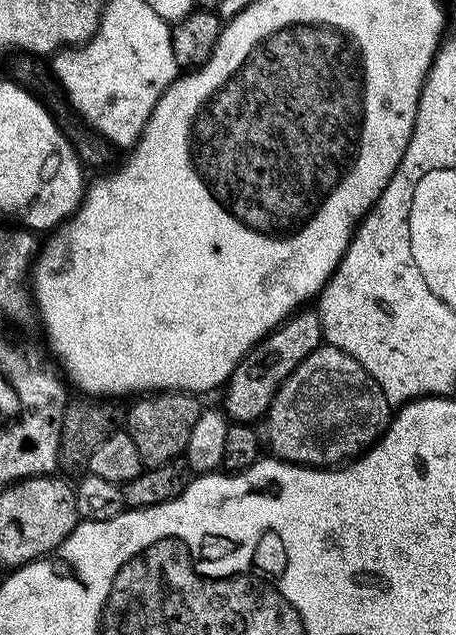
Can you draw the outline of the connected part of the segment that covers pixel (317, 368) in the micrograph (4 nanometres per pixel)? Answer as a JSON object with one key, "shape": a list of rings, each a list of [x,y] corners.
{"shape":[[[321,344],[306,356],[306,360],[302,360],[302,364],[298,364],[298,368],[294,368],[294,372],[290,372],[282,388],[278,388],[266,415],[266,442],[272,445],[271,453],[281,462],[293,462],[295,466],[339,468],[359,458],[388,431],[393,413],[382,388],[378,388],[370,372],[366,372],[354,356],[346,356],[346,352],[338,348]]]}

